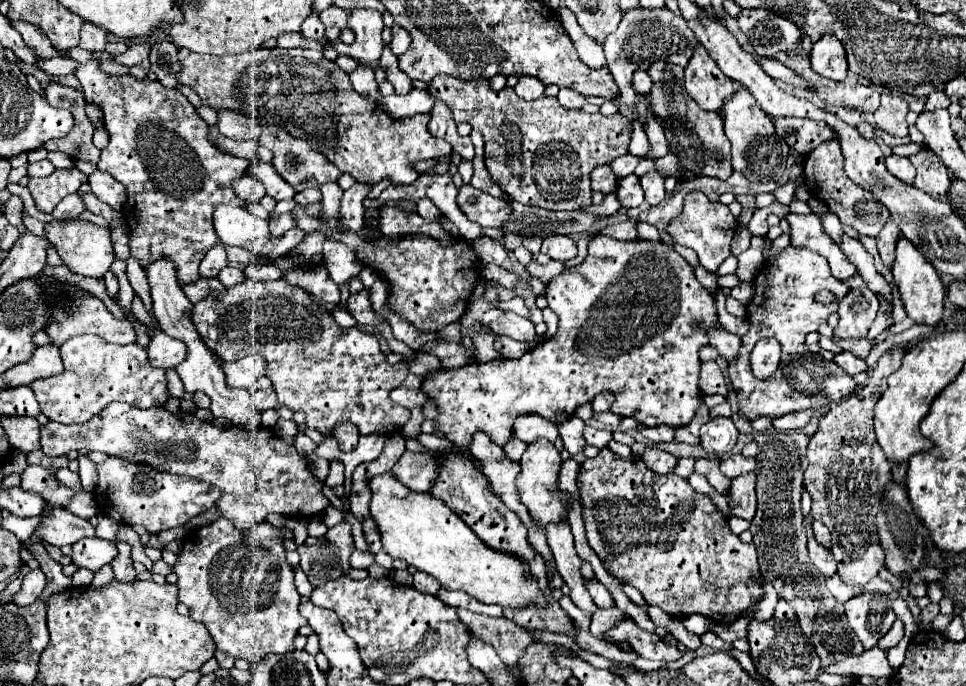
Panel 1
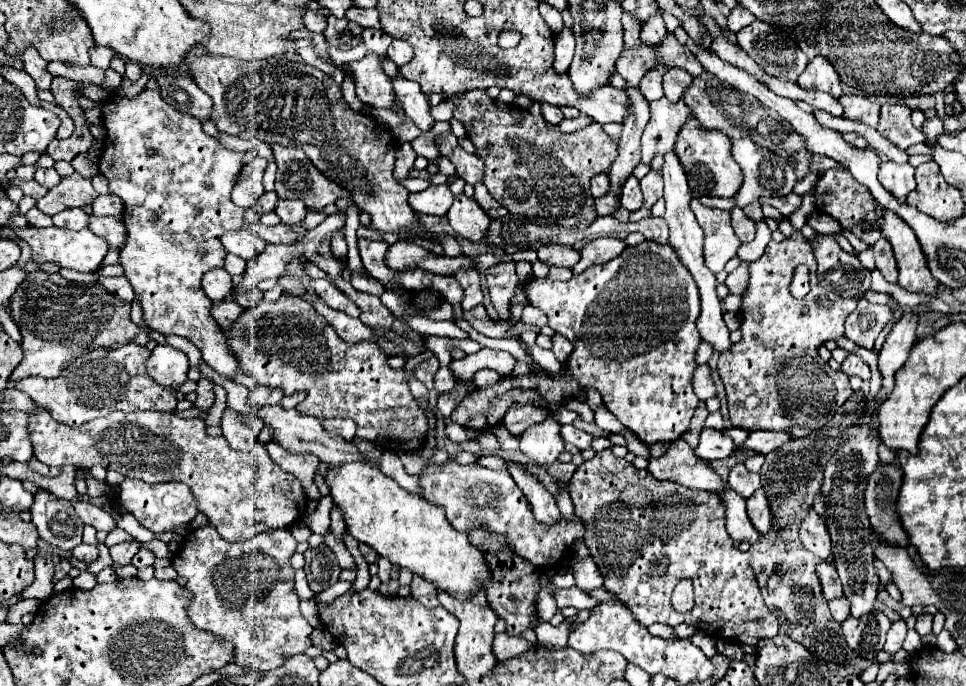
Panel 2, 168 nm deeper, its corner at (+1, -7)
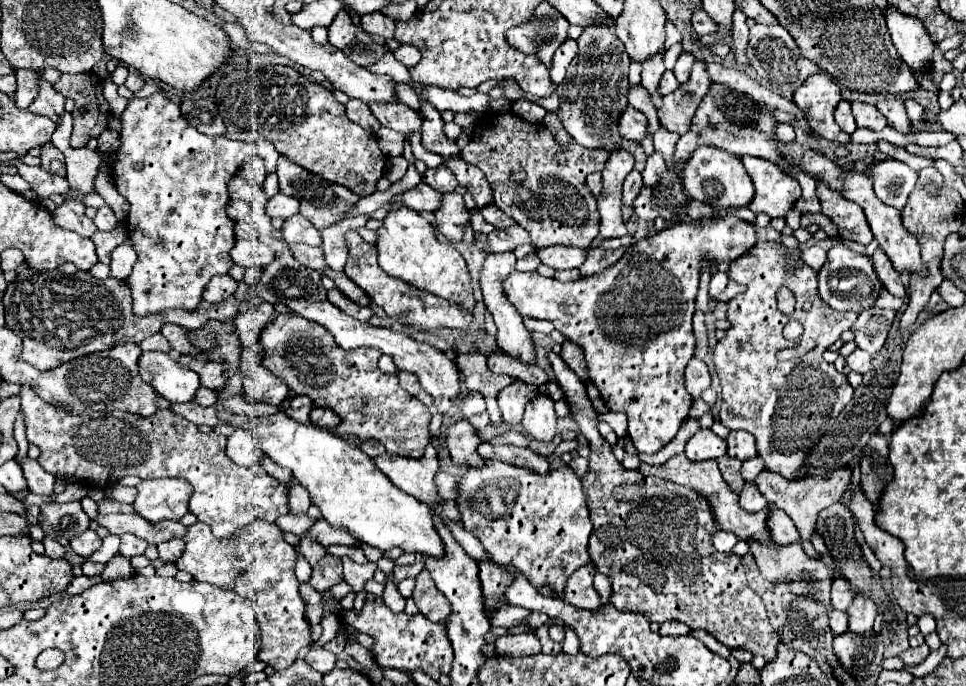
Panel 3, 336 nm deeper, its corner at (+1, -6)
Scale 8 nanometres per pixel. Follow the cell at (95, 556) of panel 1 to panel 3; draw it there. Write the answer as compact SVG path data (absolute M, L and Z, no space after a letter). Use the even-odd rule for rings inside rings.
M88 529L88 531L84 531L82 535L70 539L72 551L78 553L78 555L82 555L82 557L90 557L100 545L102 545L102 539L100 539L92 529Z

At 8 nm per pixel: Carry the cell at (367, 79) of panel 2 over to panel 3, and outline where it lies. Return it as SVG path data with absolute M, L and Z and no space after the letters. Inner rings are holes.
M398 101L398 103L370 103L368 107L384 127L400 131L404 135L408 135L410 131L420 131L420 125L422 125L420 113L406 107L402 101Z

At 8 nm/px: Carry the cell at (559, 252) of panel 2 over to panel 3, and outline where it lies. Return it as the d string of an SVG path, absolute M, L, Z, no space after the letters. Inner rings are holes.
M544 247L542 251L536 251L536 255L552 269L576 269L586 259L586 251L578 247Z

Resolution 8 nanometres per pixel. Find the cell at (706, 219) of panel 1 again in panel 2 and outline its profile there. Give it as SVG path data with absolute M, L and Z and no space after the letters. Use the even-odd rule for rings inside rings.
M698 198L690 202L698 224L704 230L704 260L712 272L722 272L724 264L736 256L740 246L734 228L730 226L730 212L718 208L706 208Z

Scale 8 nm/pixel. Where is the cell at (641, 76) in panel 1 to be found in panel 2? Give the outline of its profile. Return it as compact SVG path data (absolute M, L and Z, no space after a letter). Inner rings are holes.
M656 68L648 70L644 74L644 78L640 80L640 92L644 94L644 98L648 102L662 98L664 96L664 92L662 92L662 72L656 70Z

